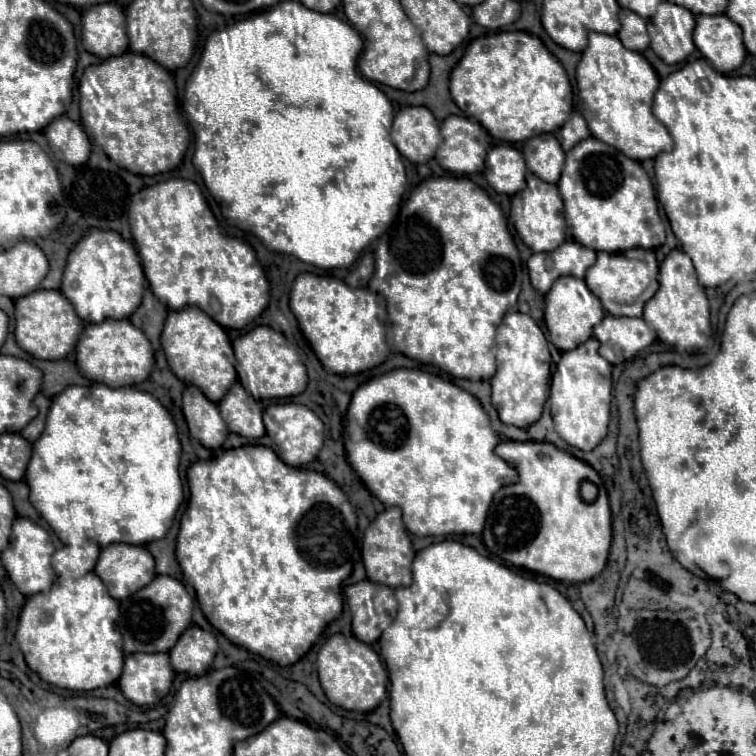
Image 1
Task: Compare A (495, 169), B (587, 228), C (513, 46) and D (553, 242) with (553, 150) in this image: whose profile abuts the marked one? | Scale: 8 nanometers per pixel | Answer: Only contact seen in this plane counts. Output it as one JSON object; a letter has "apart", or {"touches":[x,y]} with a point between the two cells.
{"A":{"touches":[524,159]},"B":{"touches":[563,167]},"C":{"touches":[537,135]},"D":{"touches":[541,178]}}

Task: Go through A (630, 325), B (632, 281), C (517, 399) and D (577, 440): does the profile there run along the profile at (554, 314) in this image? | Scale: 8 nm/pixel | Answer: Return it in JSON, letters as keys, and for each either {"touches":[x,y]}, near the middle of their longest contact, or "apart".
{"A":{"touches":[597,324]},"B":{"touches":[594,294]},"C":{"touches":[546,334]},"D":{"touches":[578,345]}}

